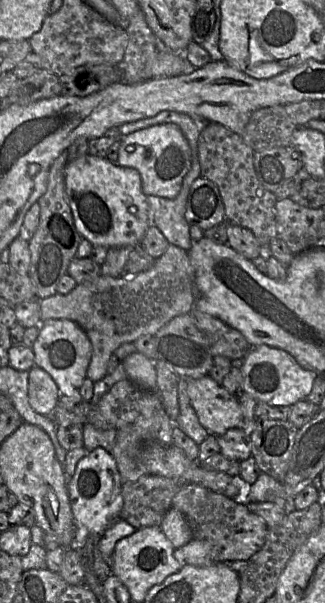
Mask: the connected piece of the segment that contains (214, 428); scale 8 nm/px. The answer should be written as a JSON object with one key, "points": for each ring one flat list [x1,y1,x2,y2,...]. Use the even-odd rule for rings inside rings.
{"points":[[208,375,187,379,187,389,191,406,209,435,220,436,229,429,244,426,238,399]]}

